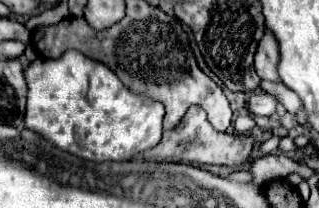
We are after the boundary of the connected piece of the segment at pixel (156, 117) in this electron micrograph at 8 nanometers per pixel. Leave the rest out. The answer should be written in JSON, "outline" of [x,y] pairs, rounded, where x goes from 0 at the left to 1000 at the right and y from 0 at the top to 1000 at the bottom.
{"outline":[[[216,240],[172,284],[116,279],[78,337],[85,385],[85,519],[78,519],[78,606],[110,625],[179,712],[223,731],[248,760],[285,779],[335,779],[335,769],[411,769],[436,731],[455,731],[498,692],[511,635],[511,500],[467,481],[461,462],[429,462],[404,442],[367,365],[329,327],[317,298],[298,298],[260,269],[241,240]]]}

